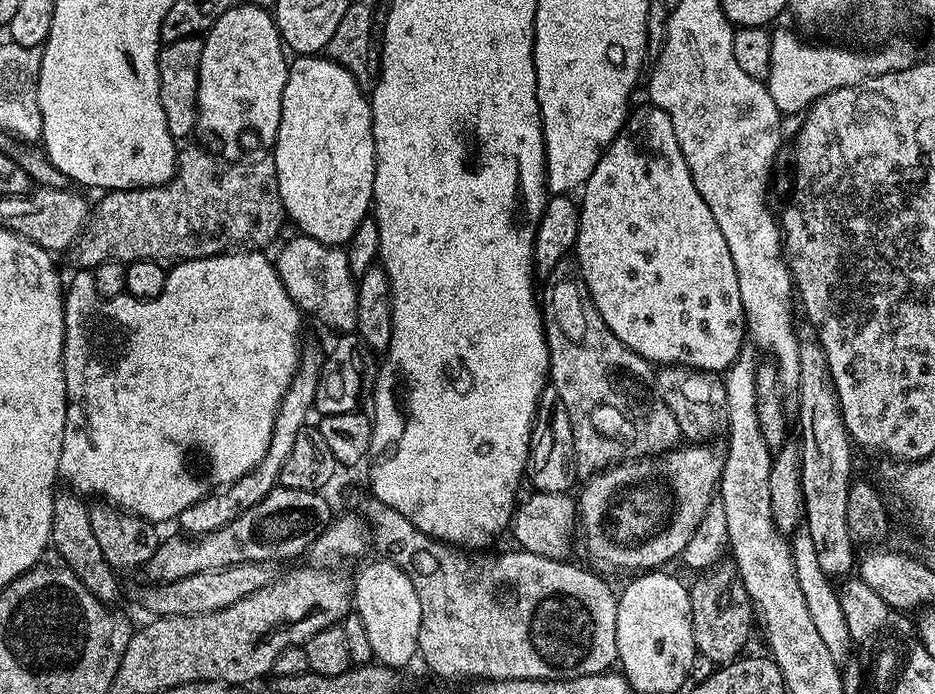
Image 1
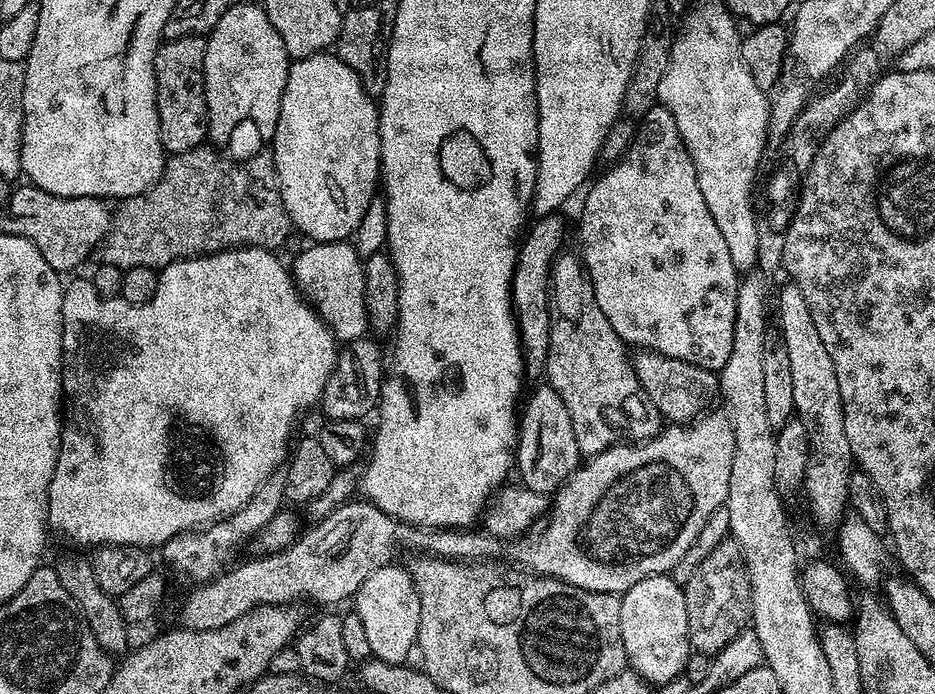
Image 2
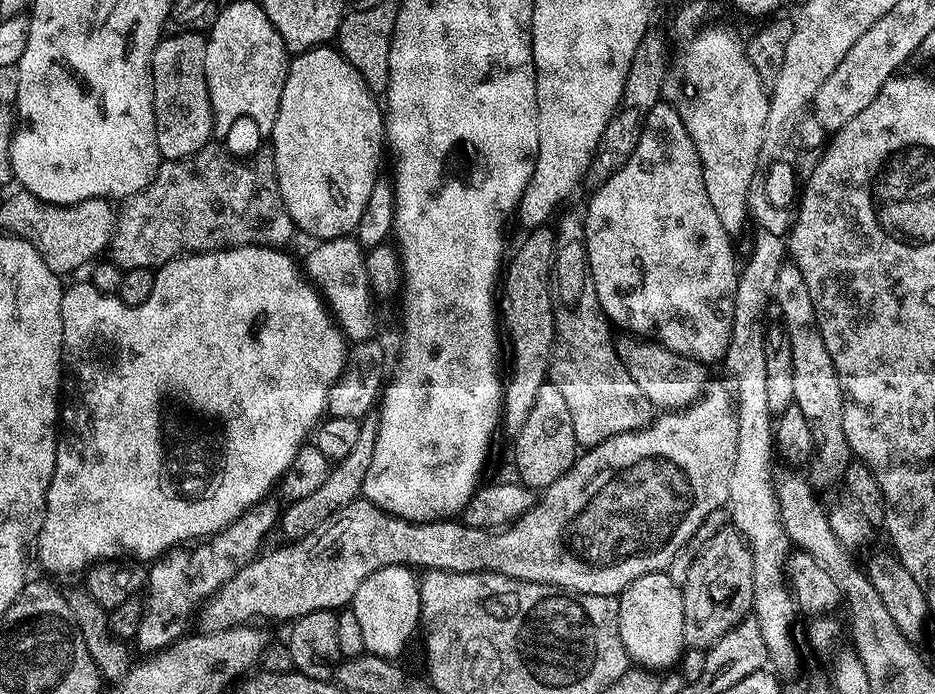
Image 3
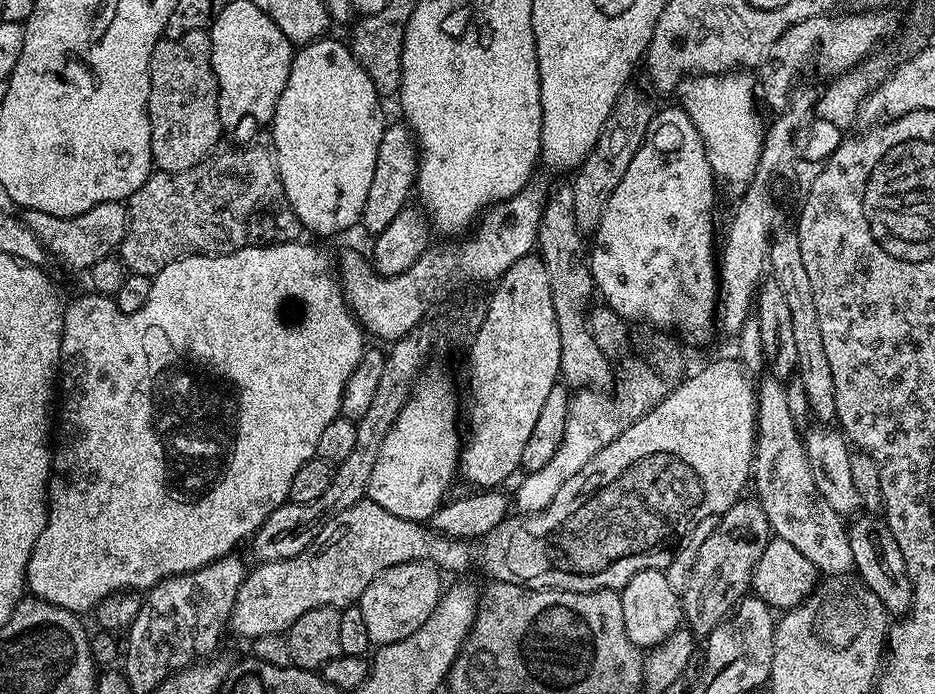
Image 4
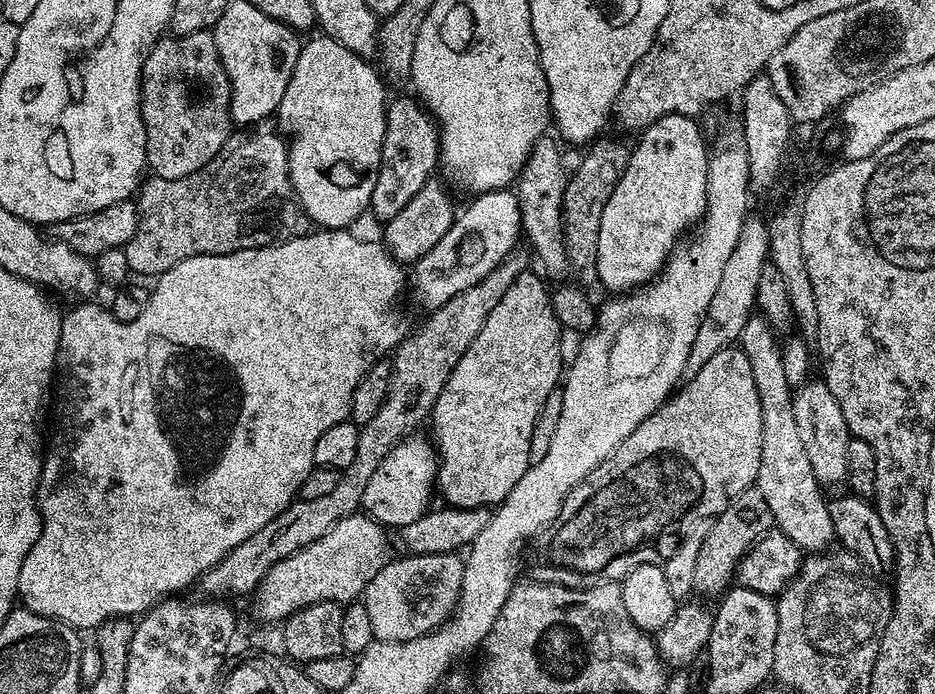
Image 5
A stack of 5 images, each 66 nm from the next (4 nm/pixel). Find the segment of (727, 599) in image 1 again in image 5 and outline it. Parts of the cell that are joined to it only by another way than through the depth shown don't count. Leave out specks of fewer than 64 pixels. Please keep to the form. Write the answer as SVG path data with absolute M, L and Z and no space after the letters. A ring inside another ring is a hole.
M756 486L738 494L726 505L712 522L712 532L706 534L702 550L698 554L698 566L694 566L694 589L704 596L723 597L736 575L737 558L747 552L750 545L770 531L770 517L765 498ZM721 552L724 556L716 556Z

